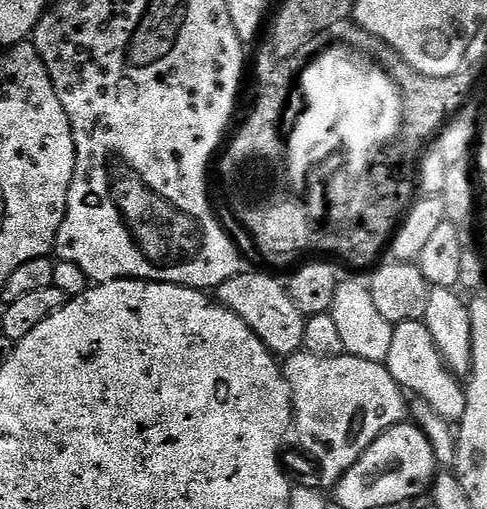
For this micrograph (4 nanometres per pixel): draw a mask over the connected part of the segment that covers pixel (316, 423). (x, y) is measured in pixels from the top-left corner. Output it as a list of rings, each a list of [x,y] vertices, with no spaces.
[[[300,350],[286,357],[281,367],[291,391],[294,435],[299,435],[300,446],[320,464],[319,472],[328,486],[336,485],[383,431],[408,419],[408,397],[393,374],[389,374],[386,363],[369,362],[346,354],[322,356]]]

